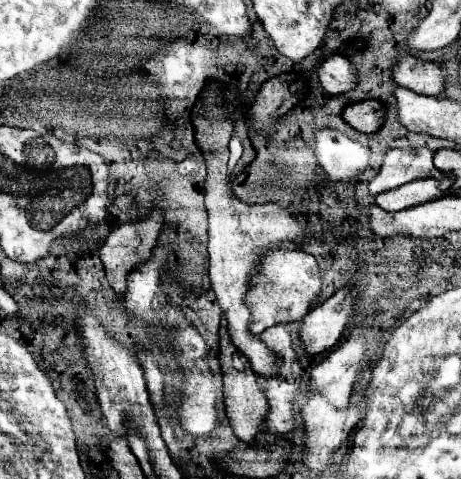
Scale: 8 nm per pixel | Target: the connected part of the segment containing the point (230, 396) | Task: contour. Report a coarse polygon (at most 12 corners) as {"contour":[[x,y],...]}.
{"contour":[[226,315],[220,321],[224,405],[240,441],[254,447],[268,399],[258,375],[238,373]]}

